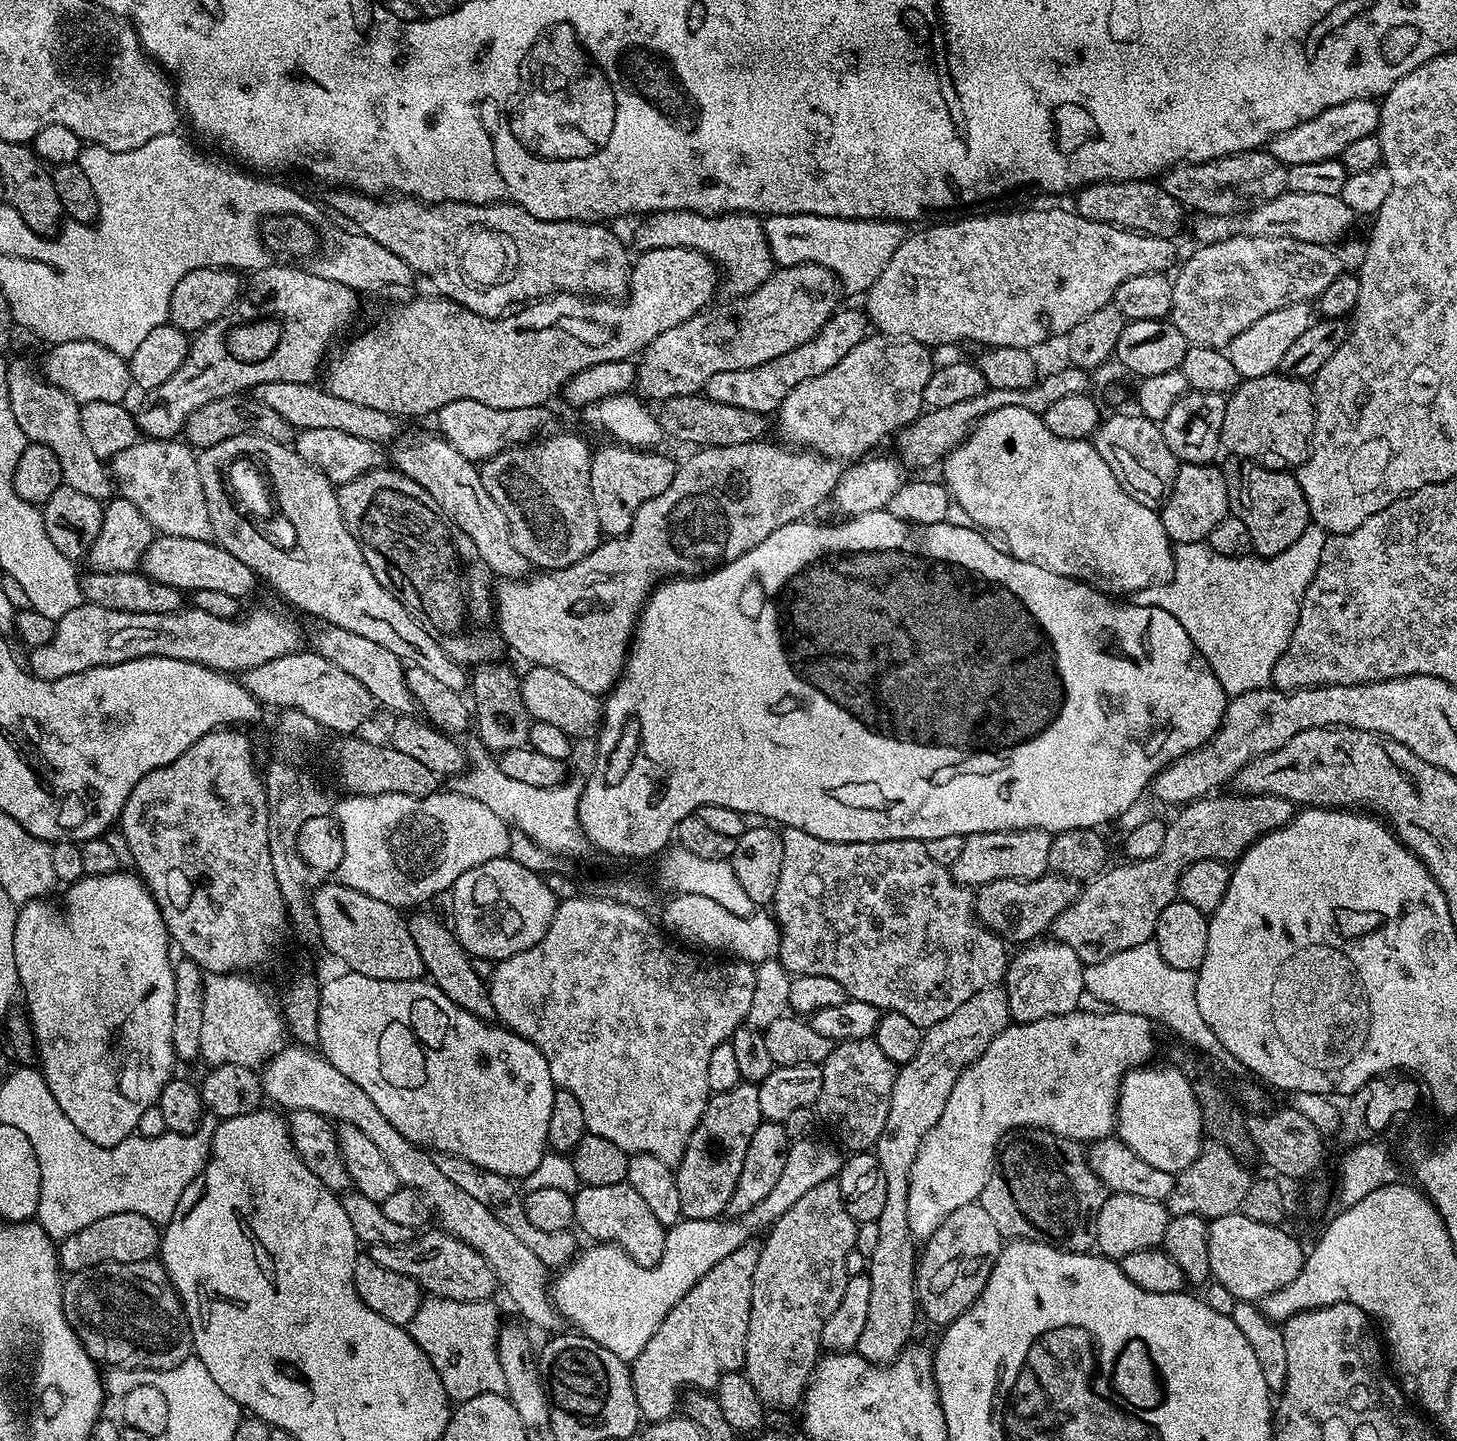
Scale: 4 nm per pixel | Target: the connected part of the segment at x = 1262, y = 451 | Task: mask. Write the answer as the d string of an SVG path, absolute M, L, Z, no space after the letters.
M1283 374L1241 379L1227 401L1220 435L1225 453L1277 470L1295 470L1307 460L1316 421L1316 401L1307 379Z

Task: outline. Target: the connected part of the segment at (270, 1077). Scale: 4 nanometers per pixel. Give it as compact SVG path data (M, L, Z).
M285 1046L263 1065L260 1081L265 1097L281 1104L276 1105L281 1109L305 1108L327 1116L333 1122L358 1126L358 1130L362 1130L362 1134L366 1134L366 1138L370 1138L370 1142L382 1150L382 1158L390 1162L390 1170L398 1174L401 1185L416 1189L430 1205L431 1211L432 1208L436 1211L440 1219L439 1227L459 1240L465 1240L483 1254L489 1266L495 1269L497 1281L508 1291L513 1306L536 1328L555 1326L558 1313L550 1295L549 1269L538 1262L536 1255L513 1232L506 1230L506 1226L502 1226L502 1222L498 1222L498 1218L494 1218L494 1214L490 1214L482 1202L466 1194L466 1190L458 1190L458 1186L454 1186L454 1182L450 1182L450 1178L438 1170L429 1149L398 1134L398 1130L394 1130L394 1126L382 1118L382 1110L370 1102L370 1094L366 1094L362 1086L350 1082L350 1078L333 1066L327 1056L308 1046Z

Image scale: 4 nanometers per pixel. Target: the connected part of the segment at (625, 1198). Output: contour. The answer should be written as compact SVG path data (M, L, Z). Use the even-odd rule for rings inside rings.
M625 1182L614 1186L584 1186L574 1196L575 1227L589 1236L589 1241L615 1244L638 1266L654 1268L666 1250L666 1226L654 1218L646 1201Z

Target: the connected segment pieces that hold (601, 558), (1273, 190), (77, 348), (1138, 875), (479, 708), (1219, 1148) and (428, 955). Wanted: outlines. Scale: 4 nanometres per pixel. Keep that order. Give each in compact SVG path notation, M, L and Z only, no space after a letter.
M755 440L749 444L739 444L738 446L718 446L717 448L704 446L699 450L693 451L696 453L685 464L681 463L677 467L674 474L674 482L671 486L666 490L662 490L662 494L650 498L650 502L642 502L642 506L636 511L636 517L630 526L627 536L605 539L599 548L595 548L586 558L572 563L570 567L546 570L537 573L536 575L538 576L534 574L523 580L503 579L499 581L494 590L494 606L496 619L498 618L499 629L497 631L501 639L504 640L505 645L528 661L526 663L529 665L557 670L558 673L565 675L570 682L574 682L574 686L581 687L586 693L603 696L612 686L614 688L623 675L627 654L639 625L643 609L657 585L667 581L669 578L695 578L704 575L705 572L713 571L729 555L729 553L727 554L728 548L736 548L735 550L740 552L754 550L754 546L758 546L758 542L770 538L770 534L774 534L774 530L778 530L787 524L803 521L807 517L804 516L807 512L814 511L823 500L827 501L831 497L832 491L836 489L836 483L840 481L842 475L841 465L837 461L827 456L822 456L818 452L789 450L779 443L776 443L777 445L768 443L764 440Z
M1257 150L1207 160L1204 164L1177 164L1163 173L1162 187L1166 194L1170 194L1170 198L1183 204L1185 209L1197 208L1197 213L1205 216L1231 217L1235 208L1243 209L1253 202L1281 196L1288 186L1287 174L1288 169L1281 160L1274 158L1267 150Z
M71 340L55 344L44 360L42 374L48 383L58 386L75 402L86 401L121 403L131 389L131 376L123 357L114 354L108 347L89 340Z
M1212 794L1202 800L1194 800L1190 804L1183 805L1179 809L1180 812L1176 816L1176 821L1171 821L1168 824L1166 830L1166 846L1158 854L1154 854L1154 858L1149 860L1137 860L1135 862L1123 862L1115 868L1115 866L1109 867L1107 870L1100 873L1095 880L1087 881L1083 885L1080 897L1078 897L1072 905L1069 906L1064 912L1058 914L1055 921L1052 923L1050 929L1051 935L1056 936L1055 939L1061 944L1070 946L1070 950L1074 950L1078 954L1078 958L1083 964L1097 964L1102 962L1106 958L1110 958L1114 954L1118 954L1122 950L1130 950L1130 946L1142 946L1142 942L1152 940L1156 935L1156 927L1158 926L1158 914L1162 914L1162 910L1166 910L1166 906L1170 906L1172 900L1177 899L1180 891L1180 876L1183 874L1191 864L1198 862L1199 860L1223 860L1225 862L1235 862L1239 860L1240 855L1243 854L1256 840L1261 840L1267 832L1273 832L1278 830L1282 826L1286 826L1292 820L1292 817L1296 815L1298 808L1297 805L1291 804L1286 798L1278 798L1277 796L1246 796L1243 794L1231 794L1232 796L1220 796L1224 794Z
M504 662L481 664L471 673L470 692L477 700L474 704L474 732L492 754L527 745L530 717L520 693L520 682L521 677L515 676Z
M1205 1139L1198 1158L1194 1158L1192 1165L1176 1176L1176 1188L1166 1201L1169 1213L1172 1216L1194 1214L1214 1221L1232 1212L1239 1212L1242 1198L1246 1198L1246 1190L1250 1190L1254 1176L1248 1173L1247 1166L1236 1156L1239 1155L1220 1141Z
M413 911L407 917L410 938L414 938L414 946L418 946L418 954L422 954L422 962L427 979L450 998L462 1010L474 1014L479 1020L489 1022L496 1020L496 1011L488 993L488 984L476 973L472 960L468 957L466 949L460 945L460 940L435 916L432 912Z

